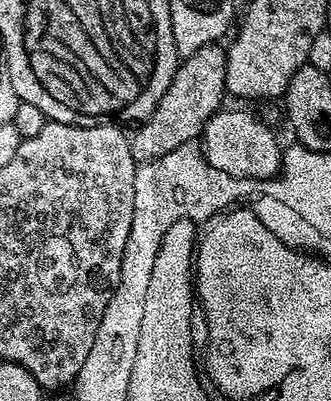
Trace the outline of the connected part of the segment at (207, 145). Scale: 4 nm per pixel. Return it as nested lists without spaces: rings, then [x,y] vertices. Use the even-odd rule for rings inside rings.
[[[226,107],[217,112],[205,124],[205,130],[200,137],[199,144],[205,154],[205,160],[215,170],[223,170],[240,180],[271,180],[281,171],[281,154],[283,144],[277,141],[277,136],[260,120],[257,116],[252,116],[249,112],[240,112],[237,108]]]

